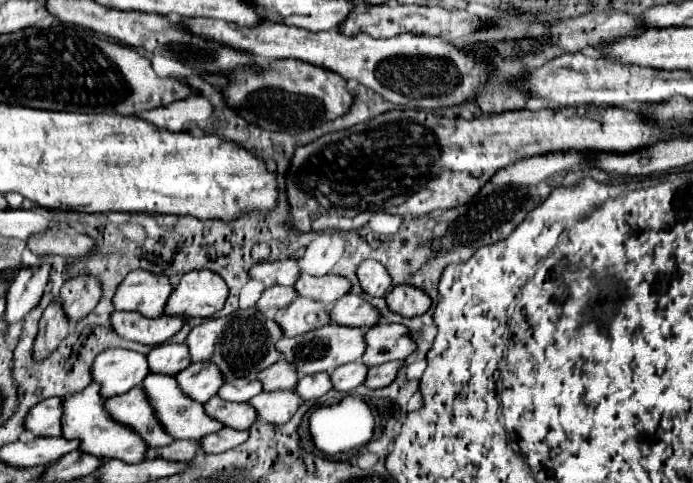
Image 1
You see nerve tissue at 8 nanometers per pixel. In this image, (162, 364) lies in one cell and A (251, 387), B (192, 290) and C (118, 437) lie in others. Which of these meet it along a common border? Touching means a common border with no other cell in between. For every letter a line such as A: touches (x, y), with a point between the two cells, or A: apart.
A: apart
B: apart
C: apart

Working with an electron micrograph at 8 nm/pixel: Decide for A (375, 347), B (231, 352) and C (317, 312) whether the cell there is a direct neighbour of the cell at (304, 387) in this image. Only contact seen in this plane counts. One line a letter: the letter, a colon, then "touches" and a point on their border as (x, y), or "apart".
A: apart
B: apart
C: apart

